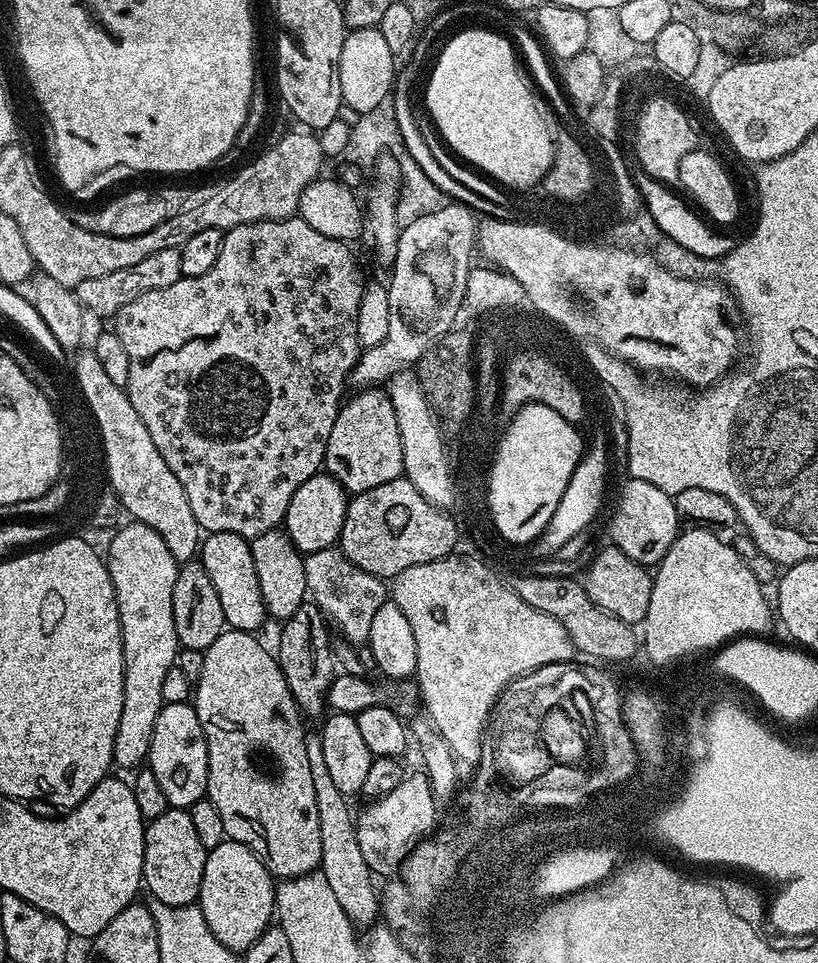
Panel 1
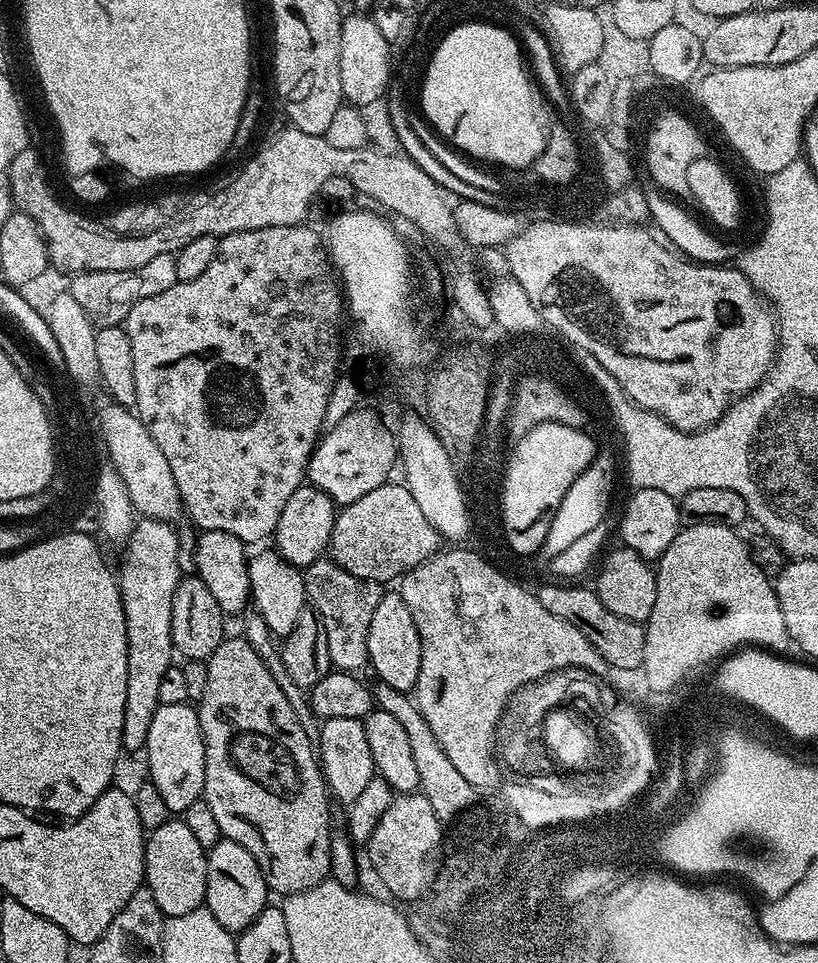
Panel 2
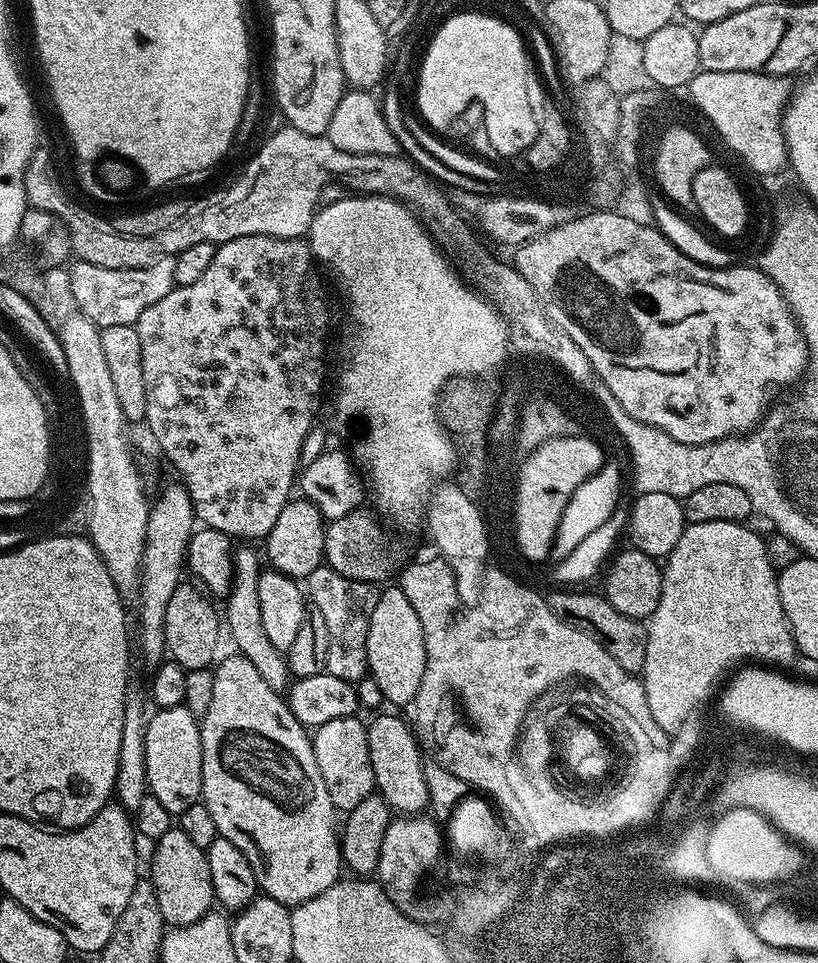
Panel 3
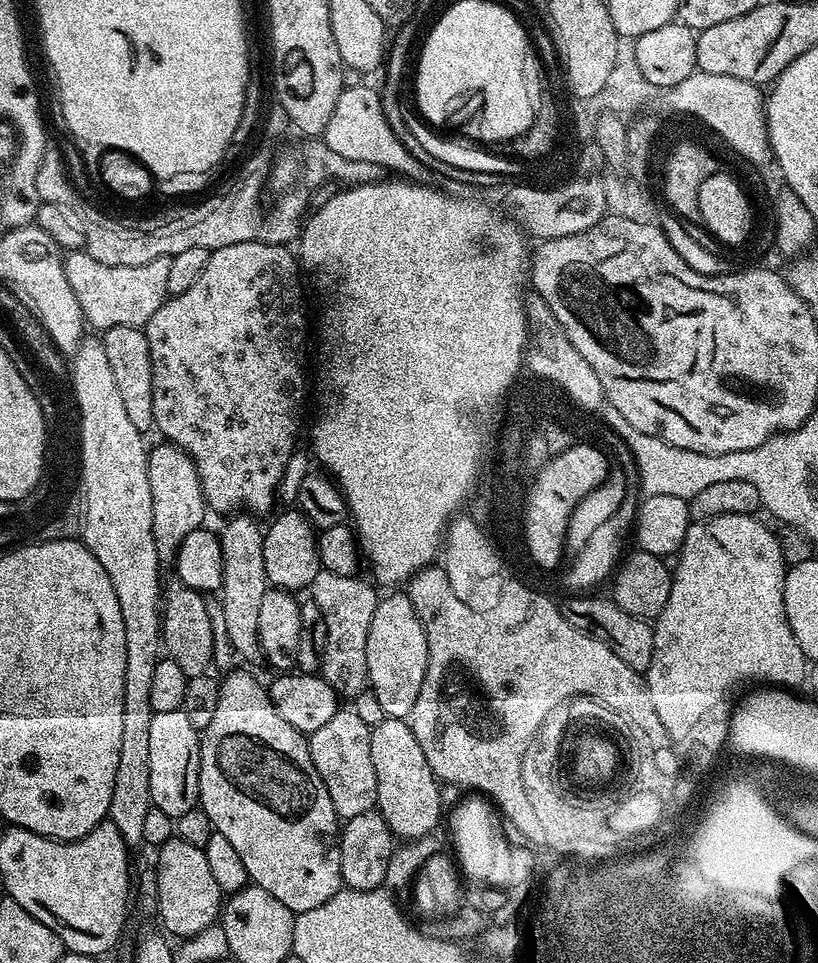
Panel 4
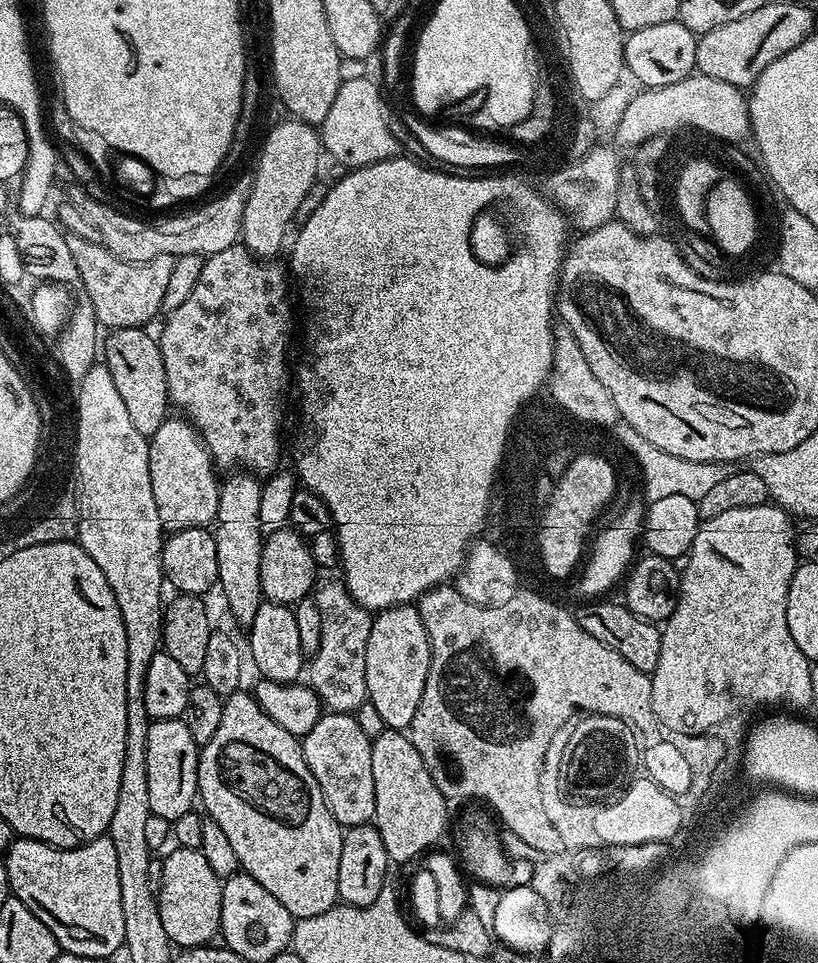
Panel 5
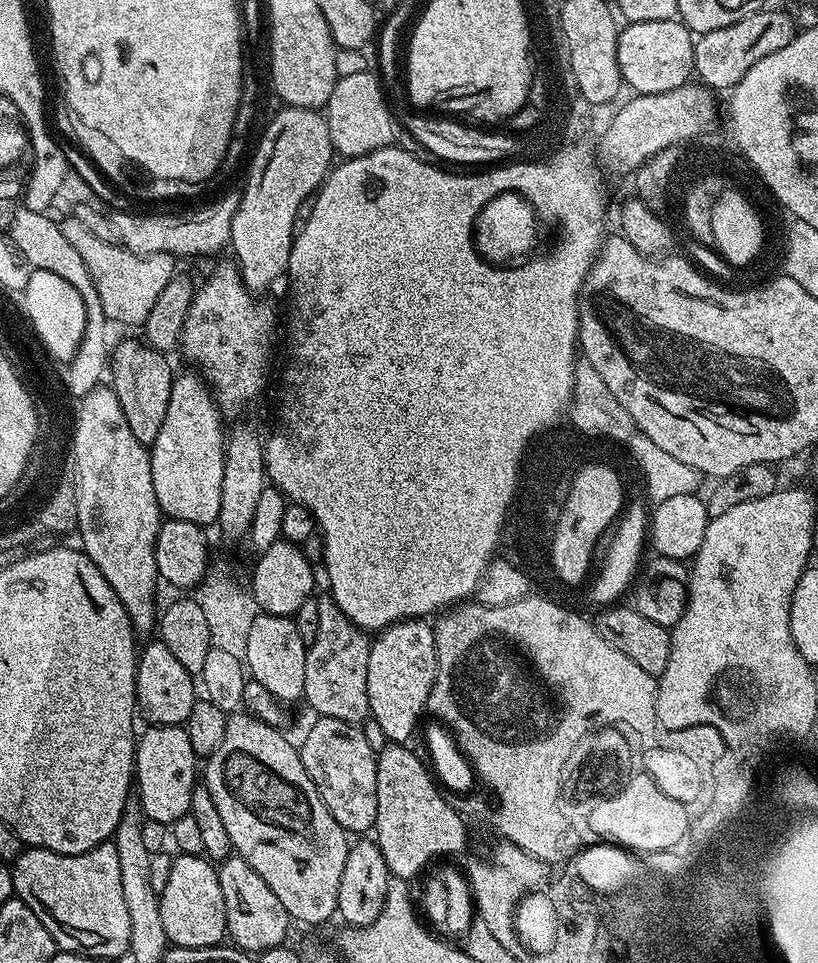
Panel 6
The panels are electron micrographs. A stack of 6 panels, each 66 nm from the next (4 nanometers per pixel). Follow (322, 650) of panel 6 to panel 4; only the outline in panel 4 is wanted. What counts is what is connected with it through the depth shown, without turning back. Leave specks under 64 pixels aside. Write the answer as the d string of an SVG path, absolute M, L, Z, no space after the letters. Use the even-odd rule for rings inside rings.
M321 570L310 585L312 600L316 603L313 604L315 611L319 612L320 617L326 622L326 650L320 663L319 675L323 676L326 682L330 682L330 686L334 686L336 695L341 698L355 698L362 689L369 687L366 670L366 634L374 618L378 592L375 592L377 589L367 579L360 579L359 575L347 576Z

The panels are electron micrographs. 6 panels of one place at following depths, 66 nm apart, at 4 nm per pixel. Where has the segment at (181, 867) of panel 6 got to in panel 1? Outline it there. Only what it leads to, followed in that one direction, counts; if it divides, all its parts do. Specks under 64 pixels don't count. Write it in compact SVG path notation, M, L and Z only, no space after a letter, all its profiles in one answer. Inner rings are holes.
M167 808L158 818L147 821L144 829L144 883L152 900L166 906L196 904L200 898L202 870L208 849L202 846L187 808Z

